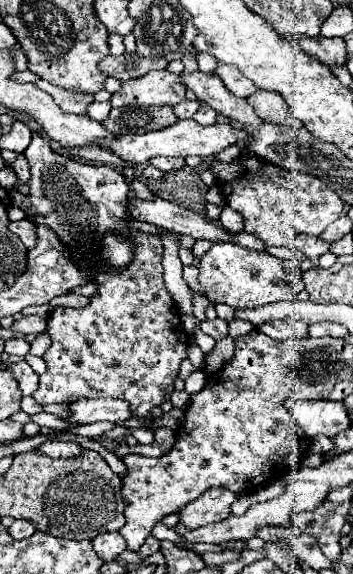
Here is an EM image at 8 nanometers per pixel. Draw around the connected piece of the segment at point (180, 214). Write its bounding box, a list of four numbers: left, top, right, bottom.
[127,199,265,251]

